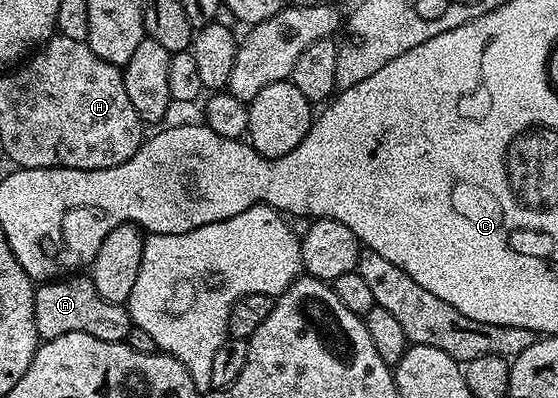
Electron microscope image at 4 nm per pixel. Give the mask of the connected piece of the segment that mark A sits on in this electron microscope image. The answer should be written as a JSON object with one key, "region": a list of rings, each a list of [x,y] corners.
{"region":[[[67,275],[39,284],[34,291],[34,318],[42,341],[68,335],[68,331],[84,331],[84,335],[96,335],[96,339],[125,342],[132,328],[129,309],[125,305],[108,303],[86,275]]]}

